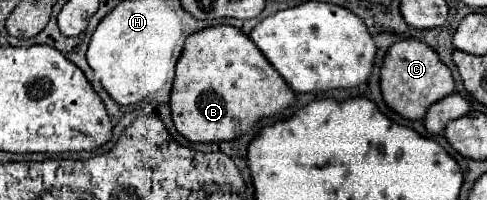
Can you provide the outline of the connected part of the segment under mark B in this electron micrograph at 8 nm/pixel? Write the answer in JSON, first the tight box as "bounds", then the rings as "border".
{"bounds":[169,25,297,143],"border":[[[215,25],[197,31],[187,39],[187,45],[183,47],[183,57],[179,57],[169,107],[173,123],[185,139],[193,143],[217,143],[233,141],[245,135],[257,121],[285,111],[295,103],[295,99],[297,97],[291,91],[291,87],[283,81],[283,77],[279,77],[279,73],[275,73],[275,69],[263,57],[263,53],[255,49],[249,35],[231,25]]]}

